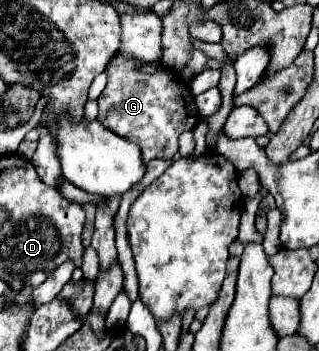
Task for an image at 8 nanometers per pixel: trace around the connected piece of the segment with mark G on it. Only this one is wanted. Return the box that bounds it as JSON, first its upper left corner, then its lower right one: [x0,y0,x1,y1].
[97,53,201,163]

